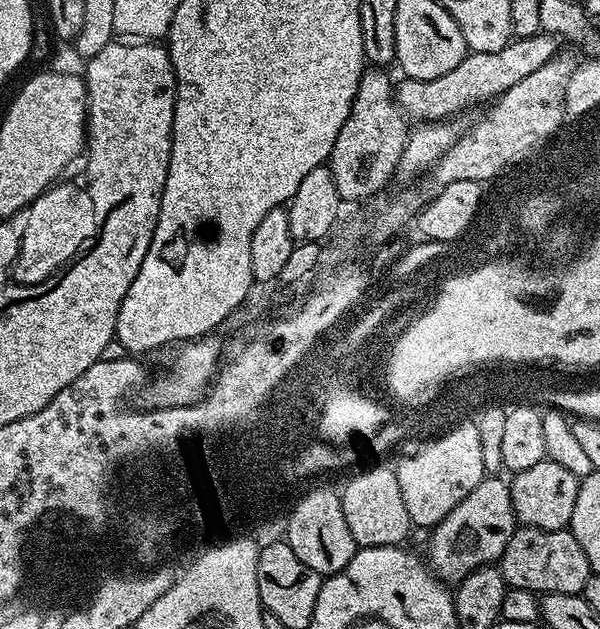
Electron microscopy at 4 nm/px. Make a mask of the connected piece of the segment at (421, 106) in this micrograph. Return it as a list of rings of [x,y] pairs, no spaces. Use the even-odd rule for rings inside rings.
[[[541,32],[532,38],[516,38],[506,48],[498,48],[498,52],[469,52],[464,55],[458,68],[446,72],[446,76],[438,76],[438,80],[404,78],[401,86],[399,83],[395,87],[396,103],[404,111],[404,117],[416,124],[455,119],[455,114],[462,113],[467,106],[484,102],[487,98],[496,100],[514,84],[533,75],[538,68],[557,56],[556,45],[558,42],[553,35]]]

